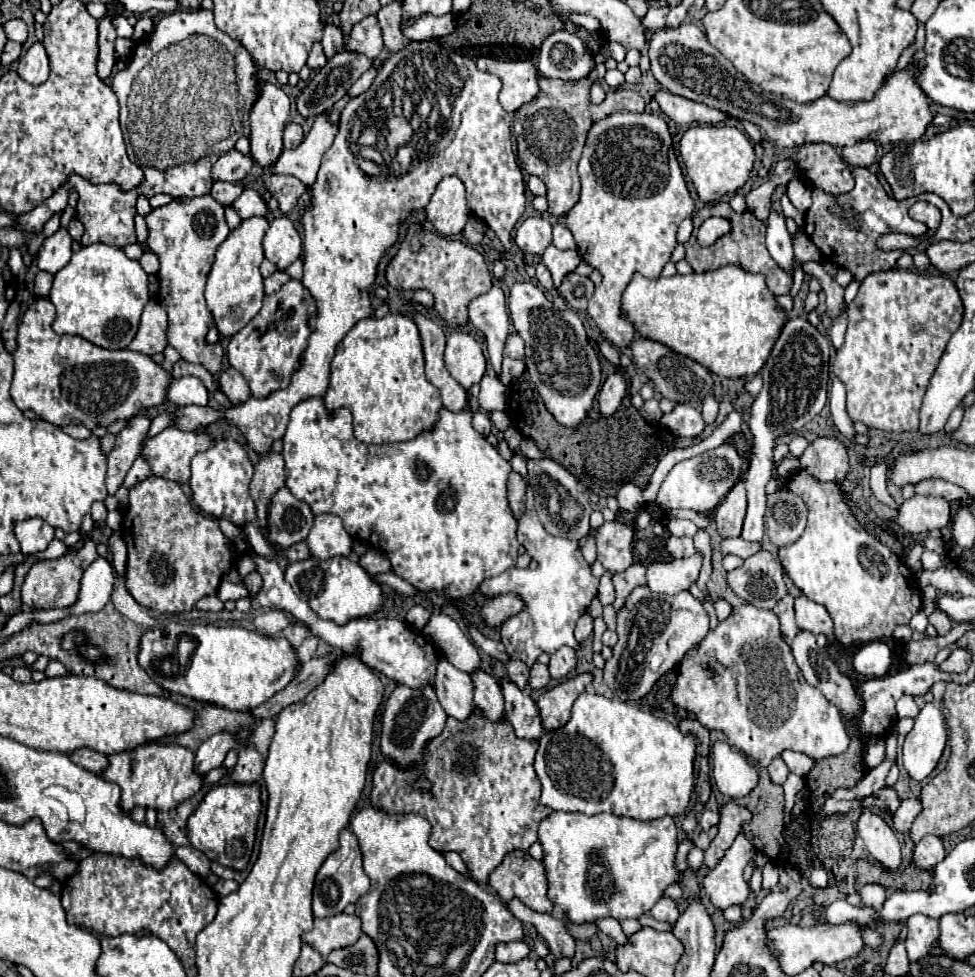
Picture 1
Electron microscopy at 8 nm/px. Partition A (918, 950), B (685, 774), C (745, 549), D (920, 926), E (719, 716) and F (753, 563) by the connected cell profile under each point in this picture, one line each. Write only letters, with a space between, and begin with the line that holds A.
A D
B
C
E
F

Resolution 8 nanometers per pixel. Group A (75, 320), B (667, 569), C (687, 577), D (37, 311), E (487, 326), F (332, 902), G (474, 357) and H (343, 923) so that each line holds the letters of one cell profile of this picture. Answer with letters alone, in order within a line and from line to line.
A
B C
D
E
F
G
H

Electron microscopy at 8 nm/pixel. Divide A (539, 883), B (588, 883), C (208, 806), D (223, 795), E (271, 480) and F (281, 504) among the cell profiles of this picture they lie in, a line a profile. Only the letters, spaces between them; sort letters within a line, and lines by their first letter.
A
B
C D
E
F

